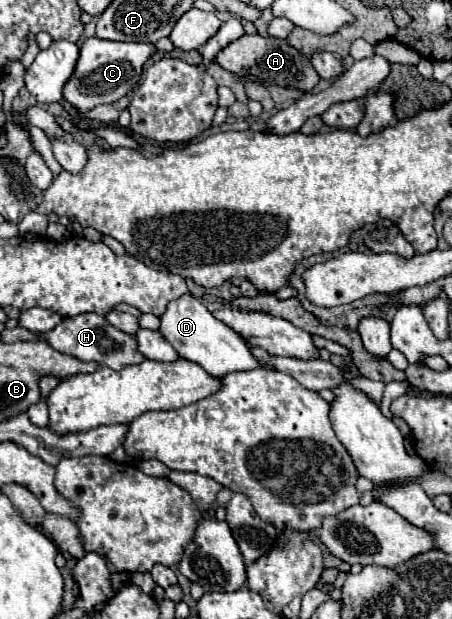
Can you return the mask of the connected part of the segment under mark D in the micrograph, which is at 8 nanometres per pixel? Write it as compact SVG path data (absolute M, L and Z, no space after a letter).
M190 294L168 302L168 310L160 316L160 332L180 352L180 356L200 364L210 376L224 376L228 372L238 372L238 370L266 368L264 364L258 362L258 358L254 358L250 346L244 342L242 336L238 336L226 324L218 322L208 312L208 308Z

